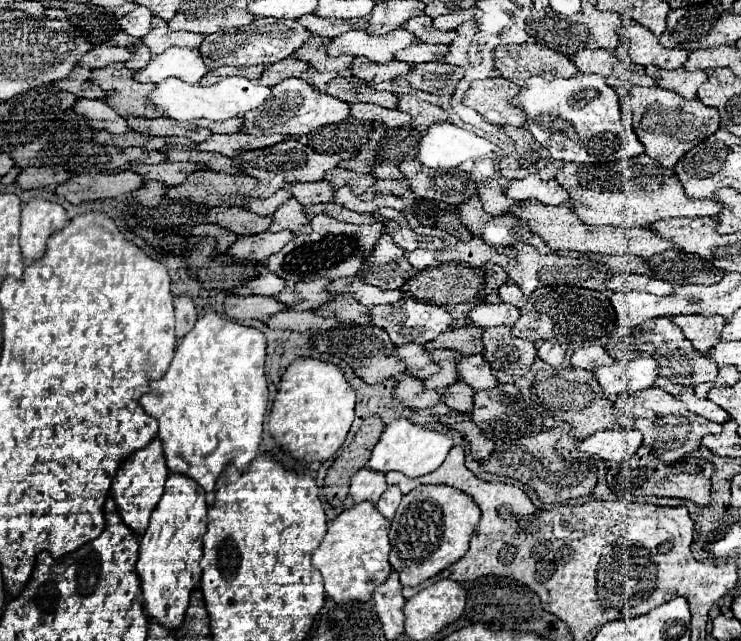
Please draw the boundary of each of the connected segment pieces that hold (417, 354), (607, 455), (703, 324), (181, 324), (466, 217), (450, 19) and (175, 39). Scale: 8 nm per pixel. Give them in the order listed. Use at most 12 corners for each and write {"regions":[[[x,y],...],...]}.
{"regions":[[[403,344],[395,356],[405,372],[425,380],[439,366],[419,344]],[[601,430],[579,452],[623,462],[641,446],[637,430]],[[671,316],[701,354],[719,342],[723,316]],[[189,296],[175,298],[175,334],[191,332],[197,310]],[[477,196],[459,206],[459,220],[475,236],[479,236],[481,208]],[[477,8],[455,10],[433,20],[437,30],[455,30],[475,18]],[[153,18],[151,32],[141,38],[151,54],[171,46],[199,48],[203,34],[171,32]]]}

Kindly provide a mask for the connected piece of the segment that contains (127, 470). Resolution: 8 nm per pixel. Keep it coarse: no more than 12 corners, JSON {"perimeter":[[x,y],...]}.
{"perimeter":[[161,442],[137,450],[113,480],[119,516],[139,536],[169,476]]}

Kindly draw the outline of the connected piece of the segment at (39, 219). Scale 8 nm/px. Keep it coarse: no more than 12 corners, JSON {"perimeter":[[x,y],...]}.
{"perimeter":[[47,200],[21,212],[23,260],[43,256],[49,236],[69,222]]}

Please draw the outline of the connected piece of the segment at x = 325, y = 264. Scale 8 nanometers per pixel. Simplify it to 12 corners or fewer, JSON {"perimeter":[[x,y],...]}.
{"perimeter":[[309,220],[265,268],[287,284],[355,276],[385,226]]}

